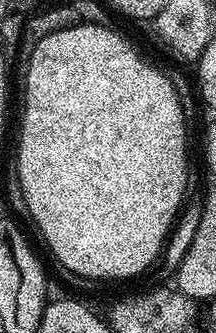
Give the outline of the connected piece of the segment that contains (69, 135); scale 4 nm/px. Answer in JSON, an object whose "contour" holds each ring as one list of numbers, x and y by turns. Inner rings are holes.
{"contour":[[79,22,71,28,56,30,56,34,40,38,40,42,33,45,29,52,26,105,22,108,22,133,18,136,18,184,22,187,22,200,39,234,46,239,51,254,78,276,91,276,94,280,126,280,129,276,148,271,162,252,162,243,174,224,174,215,186,192,186,116,182,113,182,100,173,82,156,65,149,64,120,33,102,24]]}

